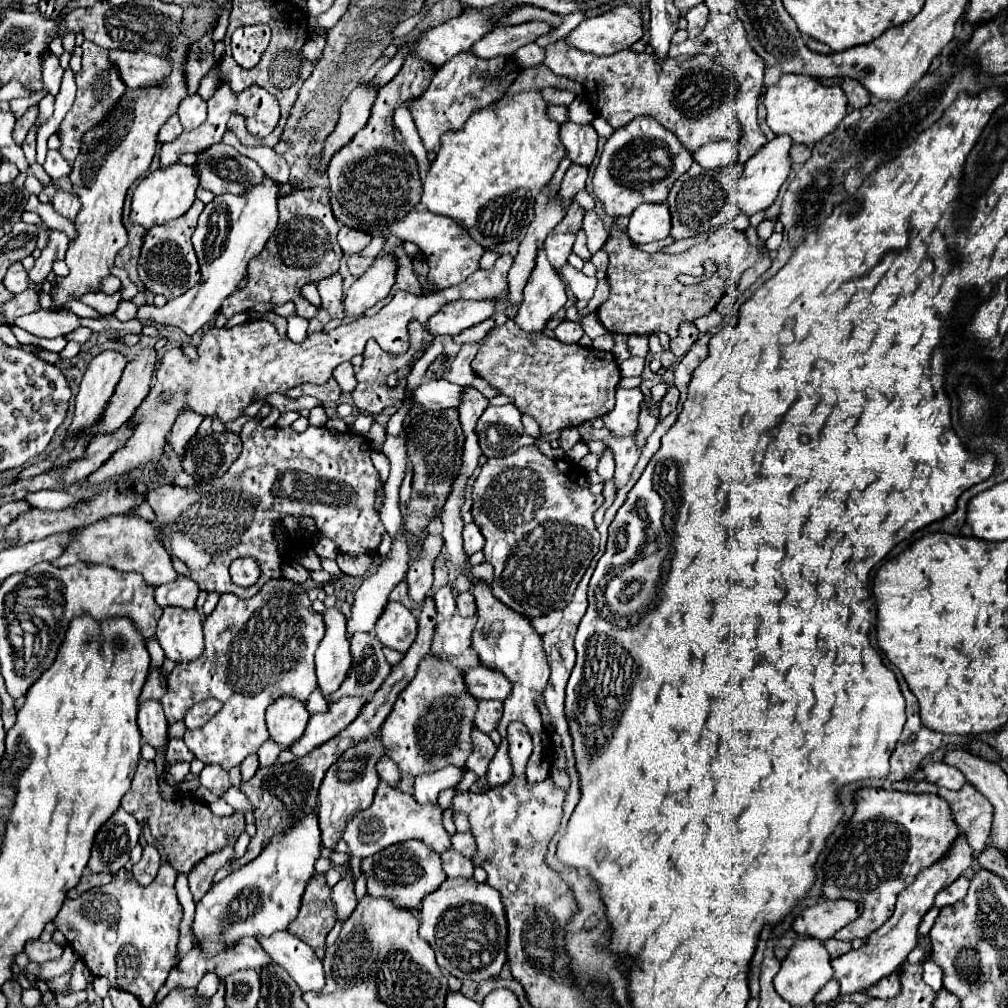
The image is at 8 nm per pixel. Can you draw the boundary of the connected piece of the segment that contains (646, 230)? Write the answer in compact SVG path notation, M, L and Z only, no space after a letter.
M643 203L639 205L627 223L629 239L633 243L651 243L665 239L671 229L671 215L665 203L653 205L653 203Z

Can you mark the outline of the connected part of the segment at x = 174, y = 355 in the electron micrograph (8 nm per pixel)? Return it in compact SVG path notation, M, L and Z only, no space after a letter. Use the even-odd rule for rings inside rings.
M501 255L495 265L491 269L477 269L477 273L473 273L473 277L465 279L461 285L449 287L449 289L441 289L437 293L423 293L421 297L401 291L401 295L395 295L377 315L373 317L359 317L355 323L349 325L339 325L337 329L329 331L329 333L307 333L303 343L293 343L287 335L277 333L275 325L269 321L261 321L261 319L253 319L241 325L235 325L231 329L209 329L203 333L203 339L197 347L198 359L195 362L190 362L182 353L181 348L173 347L165 352L161 357L159 369L157 369L157 383L151 387L151 393L145 397L143 405L137 407L135 415L131 417L133 421L133 435L129 437L129 441L125 443L123 449L119 449L117 453L113 453L113 457L109 461L105 461L95 473L89 475L87 483L89 485L99 485L105 483L109 477L117 477L123 475L135 467L143 467L155 459L161 457L161 449L165 443L167 433L171 431L177 413L181 411L181 407L189 405L195 413L199 415L217 415L221 419L221 423L233 421L237 417L241 417L243 407L251 405L253 399L259 399L263 395L269 393L285 393L291 387L297 387L301 383L325 383L327 379L331 379L333 369L343 363L349 361L353 355L361 355L365 349L367 339L375 339L379 343L379 347L385 353L391 355L403 355L409 349L409 333L408 324L411 319L429 319L433 313L437 313L437 309L441 309L447 301L455 301L455 299L497 299L497 301L507 301L507 271L511 269L513 257L509 255Z

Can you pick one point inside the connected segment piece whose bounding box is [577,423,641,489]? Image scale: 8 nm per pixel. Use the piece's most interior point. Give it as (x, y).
(625, 452)

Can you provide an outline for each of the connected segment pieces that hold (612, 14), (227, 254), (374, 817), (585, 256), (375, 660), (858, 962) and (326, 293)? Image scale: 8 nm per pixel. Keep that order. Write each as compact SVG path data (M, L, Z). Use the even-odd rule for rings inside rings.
M619 5L603 15L587 17L569 37L569 45L593 53L611 55L629 49L643 37L641 13L635 7Z
M265 177L261 185L255 185L245 195L217 195L211 203L207 203L193 233L193 247L201 265L201 281L181 297L167 301L167 305L161 309L155 305L143 305L137 311L136 318L142 323L177 325L185 335L193 335L209 319L213 319L223 299L237 289L237 283L247 273L249 259L261 253L265 241L275 231L279 217L277 191L279 185Z
M381 783L377 787L373 805L369 809L357 813L357 817L353 817L349 821L349 825L345 825L343 841L349 845L351 857L359 857L359 859L375 855L375 853L387 849L387 845L397 845L397 843L405 843L409 839L417 839L417 841L429 845L429 849L433 849L439 855L449 851L452 844L454 850L472 860L476 854L473 837L462 832L457 832L449 837L449 833L441 825L441 817L443 817L443 813L437 805L419 805L413 799L413 795L407 795L403 791L391 789L387 783Z
M583 229L577 231L577 241L575 241L575 245L573 245L573 253L575 253L577 257L581 257L583 261L589 261L589 259L591 259L591 253L589 253L589 249L587 249L587 237L585 237L585 231L583 231Z
M355 633L351 639L353 665L345 683L331 697L341 699L347 695L371 697L391 673L391 665L385 661L381 643L373 633Z
M961 833L961 837L957 837L957 841L953 843L953 849L949 849L949 853L945 853L945 857L941 857L941 861L937 861L937 865L931 865L925 871L921 869L921 873L917 875L917 881L913 881L913 885L909 885L909 889L905 889L905 893L901 893L901 897L897 897L893 915L879 929L875 929L875 933L871 937L867 937L867 941L863 943L861 949L857 949L857 951L851 949L849 953L831 961L833 979L839 983L840 995L861 993L867 987L875 985L879 979L883 979L899 969L899 965L907 959L909 951L917 945L917 927L921 923L921 917L933 907L935 895L941 889L949 887L971 865L971 855L973 855L973 849L965 841L965 833Z
M335 273L333 277L327 277L323 281L317 283L317 289L321 293L323 299L323 309L327 309L331 319L343 319L345 311L343 311L343 279L339 273Z

